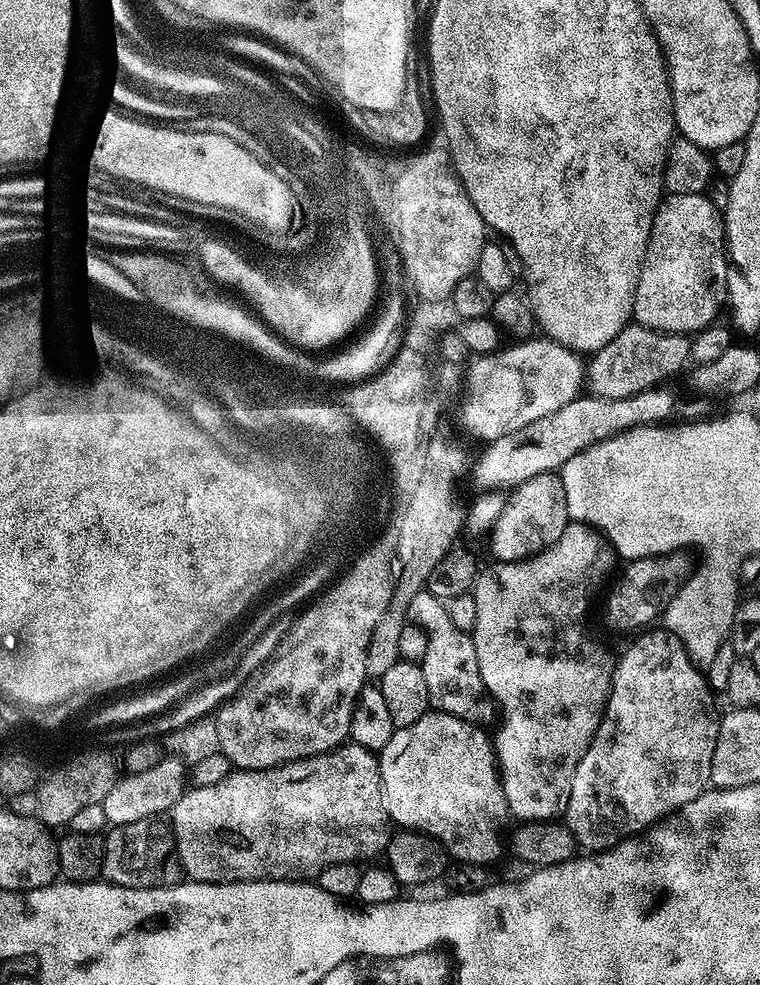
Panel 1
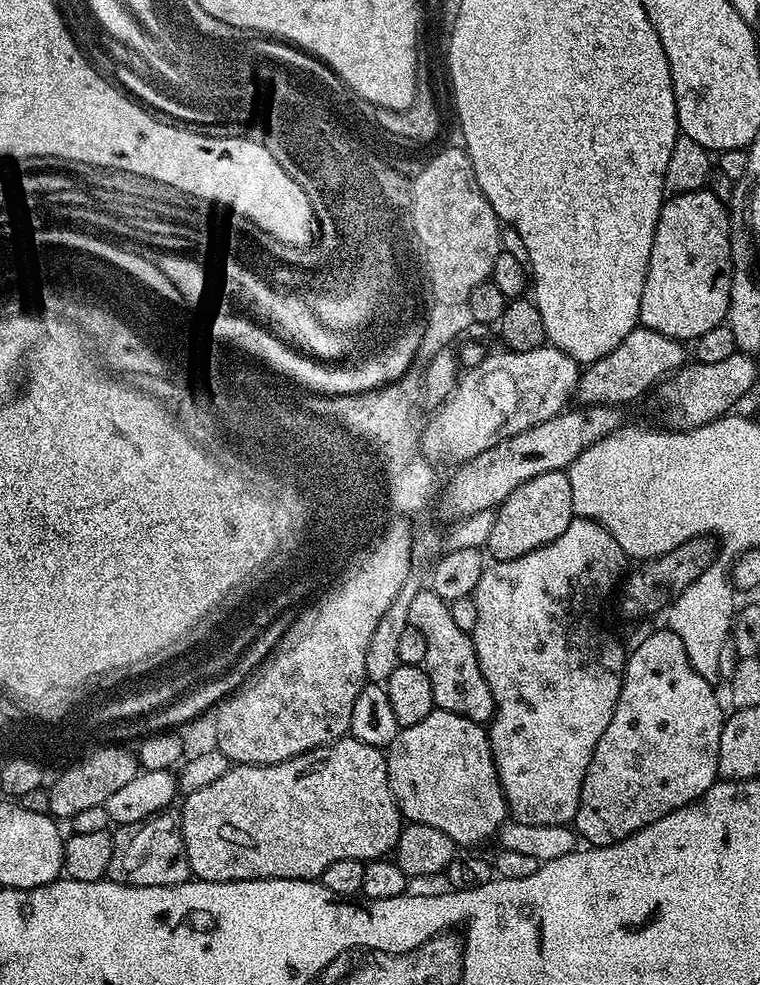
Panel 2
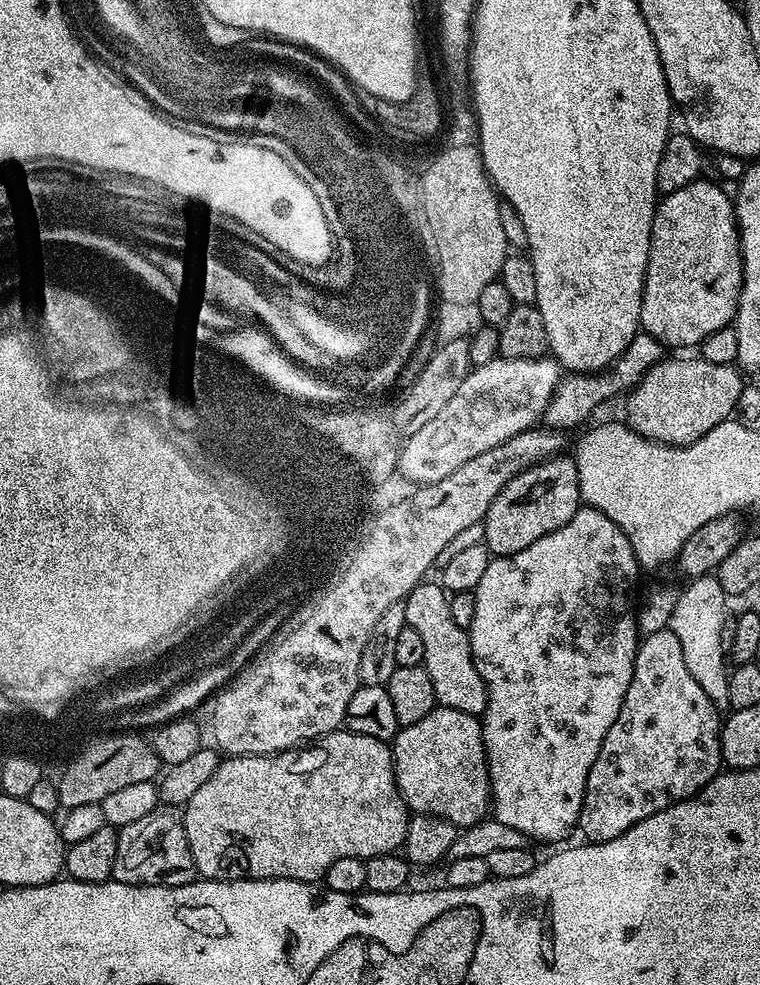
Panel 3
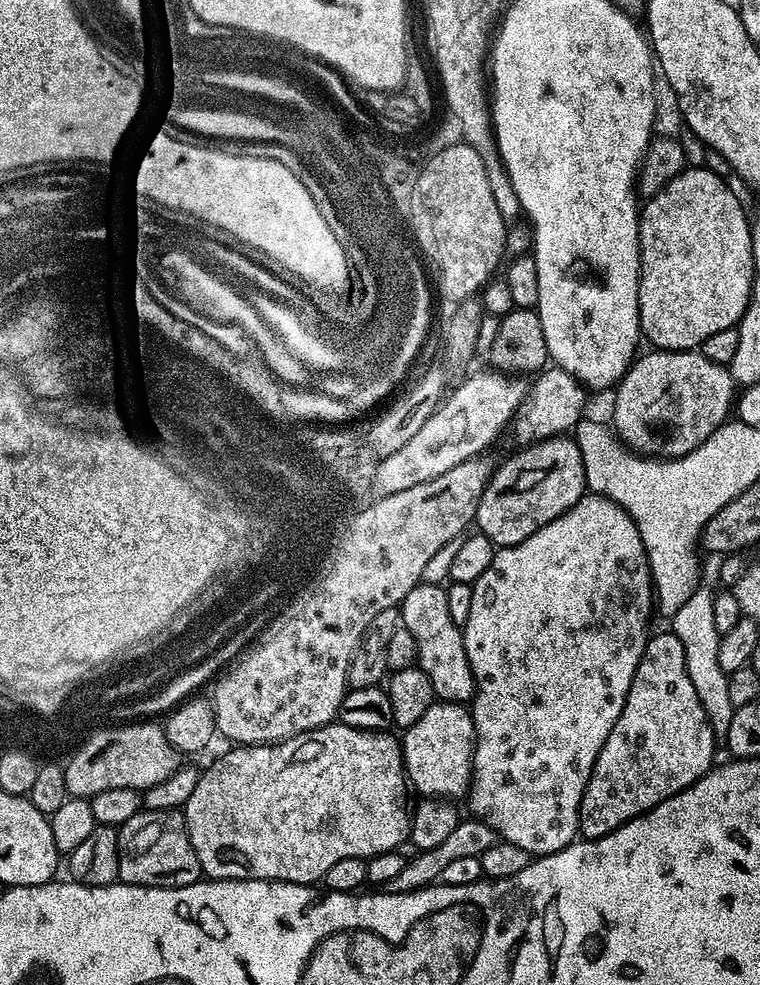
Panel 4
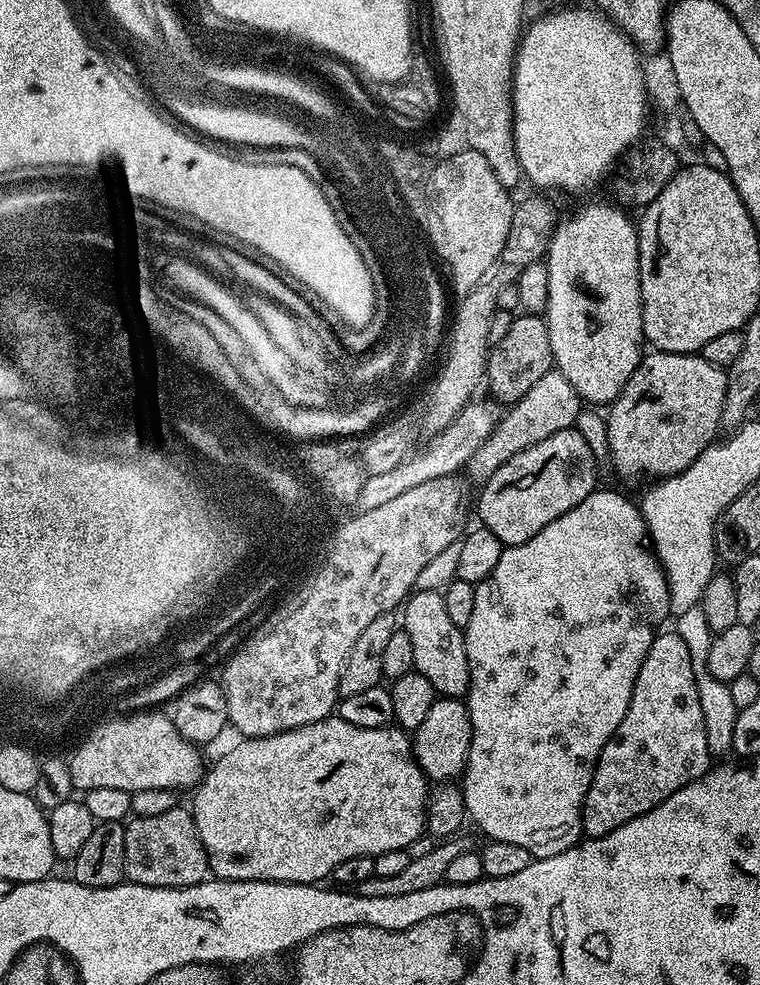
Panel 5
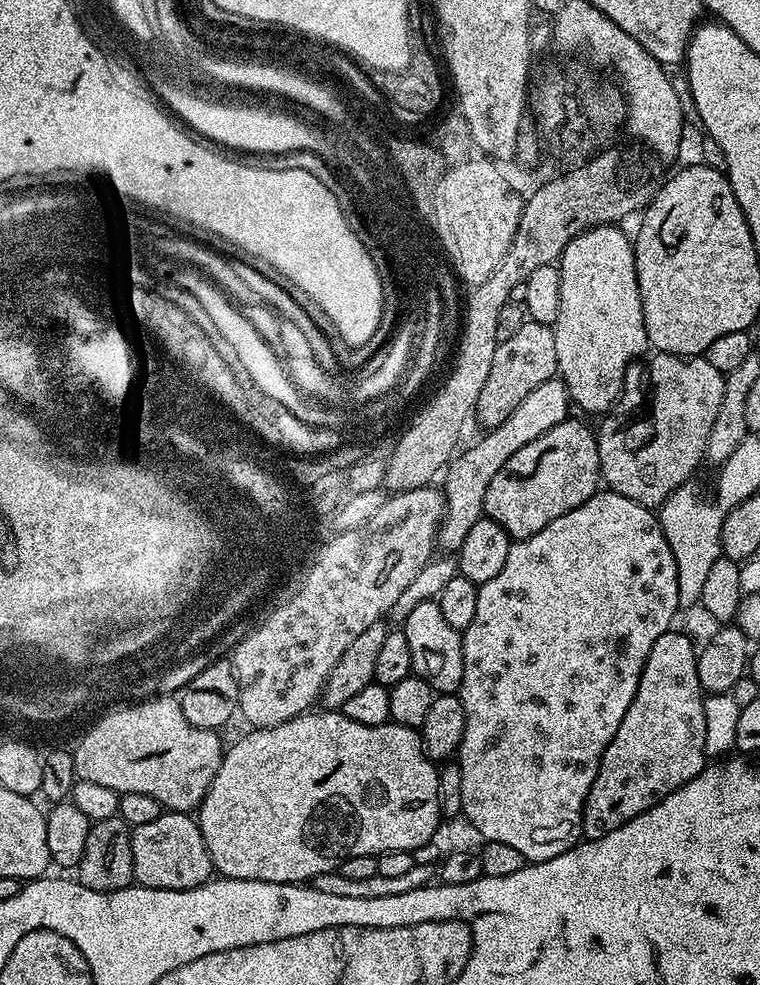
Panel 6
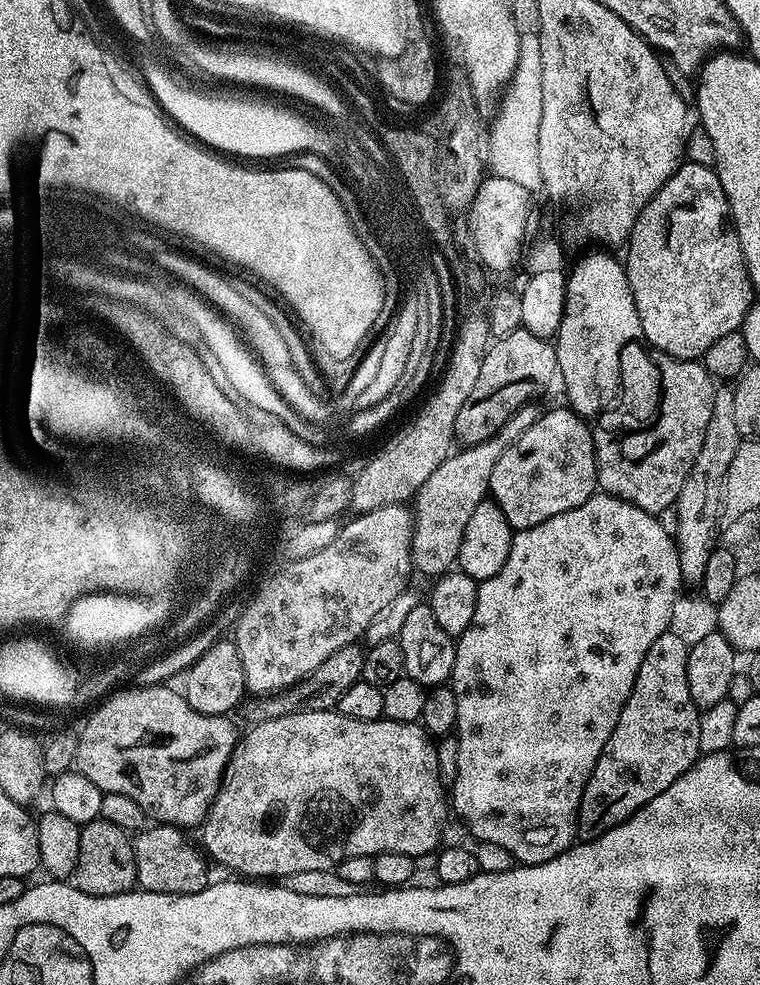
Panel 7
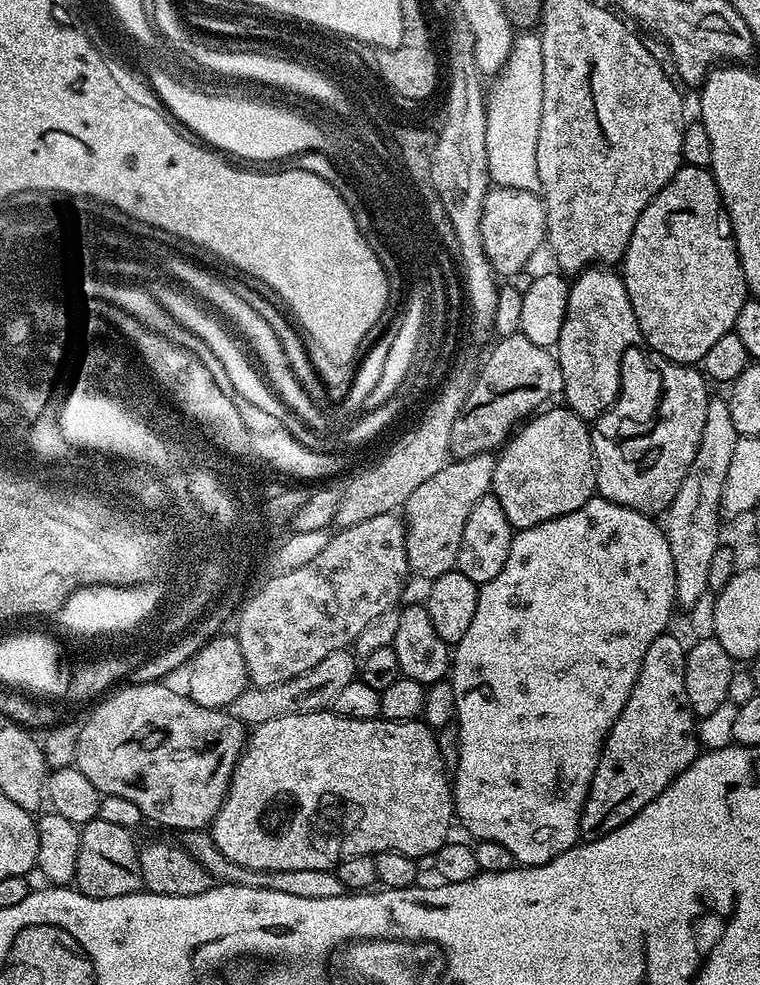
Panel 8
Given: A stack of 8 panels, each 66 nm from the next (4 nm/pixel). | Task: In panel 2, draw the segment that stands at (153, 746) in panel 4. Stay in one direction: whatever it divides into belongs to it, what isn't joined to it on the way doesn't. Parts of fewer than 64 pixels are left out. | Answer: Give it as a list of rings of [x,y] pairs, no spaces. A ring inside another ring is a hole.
[[[100,746],[97,752],[89,754],[85,760],[77,759],[69,769],[61,771],[52,788],[47,789],[48,806],[47,811],[51,813],[57,821],[68,822],[81,810],[86,810],[86,806],[98,806],[105,804],[121,786],[126,786],[130,778],[134,778],[138,771],[138,760],[132,756],[124,746]]]

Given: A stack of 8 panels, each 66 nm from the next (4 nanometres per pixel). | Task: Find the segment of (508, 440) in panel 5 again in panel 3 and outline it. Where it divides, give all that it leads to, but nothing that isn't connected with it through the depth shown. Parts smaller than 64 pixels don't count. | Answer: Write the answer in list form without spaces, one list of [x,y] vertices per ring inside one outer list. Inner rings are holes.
[[[643,330],[637,332],[628,349],[603,372],[573,372],[565,375],[546,406],[542,417],[543,423],[557,430],[569,430],[568,428],[574,428],[578,424],[587,425],[593,419],[591,416],[595,408],[602,407],[611,396],[616,396],[619,392],[621,394],[631,392],[636,387],[636,383],[651,368],[665,359],[665,356],[665,345],[655,340],[649,332]]]

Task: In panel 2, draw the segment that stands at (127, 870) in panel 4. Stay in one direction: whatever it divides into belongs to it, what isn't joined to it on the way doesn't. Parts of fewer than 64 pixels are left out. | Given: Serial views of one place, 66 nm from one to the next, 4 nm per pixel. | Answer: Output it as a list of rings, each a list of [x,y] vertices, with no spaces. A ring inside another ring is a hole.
[[[157,814],[133,824],[119,825],[112,832],[112,849],[107,879],[135,888],[169,888],[190,880],[184,839],[175,815]]]

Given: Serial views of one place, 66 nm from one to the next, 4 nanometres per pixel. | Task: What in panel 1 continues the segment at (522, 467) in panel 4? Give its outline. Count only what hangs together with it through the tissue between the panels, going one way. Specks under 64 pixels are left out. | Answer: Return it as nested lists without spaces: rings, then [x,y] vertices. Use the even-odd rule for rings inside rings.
[[[551,472],[538,474],[519,485],[509,495],[508,504],[502,510],[496,525],[492,527],[490,537],[495,559],[501,564],[524,562],[558,542],[568,523],[570,521],[566,510],[564,487],[559,475]]]

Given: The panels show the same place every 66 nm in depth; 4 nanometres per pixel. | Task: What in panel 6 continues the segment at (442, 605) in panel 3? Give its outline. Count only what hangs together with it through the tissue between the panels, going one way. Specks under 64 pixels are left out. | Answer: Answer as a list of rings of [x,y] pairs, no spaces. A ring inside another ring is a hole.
[[[435,599],[420,602],[411,610],[402,623],[406,642],[410,642],[410,662],[415,675],[418,675],[432,687],[436,694],[459,693],[462,682],[462,646],[461,633],[442,615],[439,603]]]

